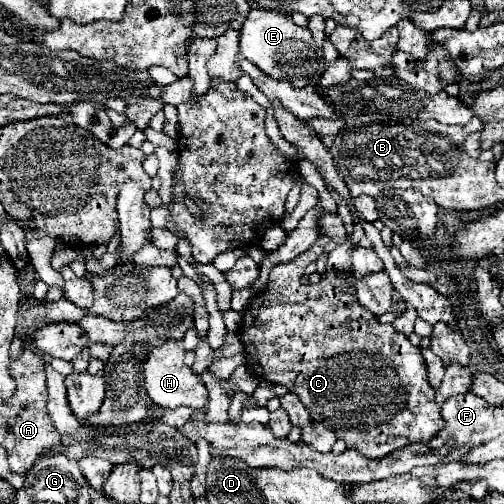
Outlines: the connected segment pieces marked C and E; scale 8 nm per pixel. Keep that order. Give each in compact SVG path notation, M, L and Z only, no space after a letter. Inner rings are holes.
M294 260L272 266L268 288L256 294L244 310L240 340L246 350L248 368L260 380L290 386L308 408L312 420L332 428L346 446L356 446L368 458L382 458L408 444L428 444L444 430L446 422L434 402L434 388L426 378L420 348L412 346L392 324L380 324L376 316L364 310L346 282L326 274L318 284L302 284L300 276L302 272L296 272Z
M250 10L240 30L238 52L270 78L290 80L296 88L304 88L308 84L316 86L316 78L324 72L322 48L314 42L308 28L296 26L290 14L284 12Z

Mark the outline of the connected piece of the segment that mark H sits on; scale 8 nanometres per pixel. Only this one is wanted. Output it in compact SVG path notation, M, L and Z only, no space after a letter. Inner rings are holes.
M166 340L160 346L150 348L148 358L144 360L144 386L150 396L150 400L164 408L178 408L178 406L190 406L196 410L202 410L208 402L208 390L204 388L204 382L182 362L184 358L184 344L182 340Z

